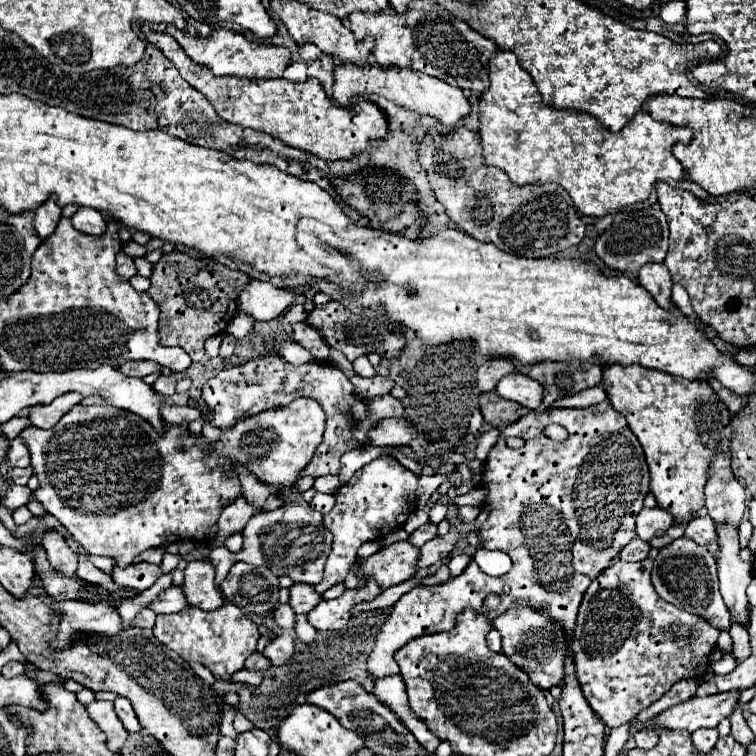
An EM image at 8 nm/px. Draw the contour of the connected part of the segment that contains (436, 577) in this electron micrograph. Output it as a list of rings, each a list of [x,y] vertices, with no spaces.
[[[443,563],[433,575],[421,579],[421,583],[423,583],[423,585],[439,585],[439,583],[445,583],[445,581],[449,581],[449,579],[451,579],[451,575],[449,575],[449,567],[447,563]]]

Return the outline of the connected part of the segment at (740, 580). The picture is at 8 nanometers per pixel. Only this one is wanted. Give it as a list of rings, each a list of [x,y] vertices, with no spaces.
[[[717,525],[717,535],[719,535],[719,545],[721,545],[721,555],[717,559],[721,595],[731,617],[741,627],[747,627],[751,605],[747,601],[745,589],[751,583],[755,571],[751,563],[745,563],[739,559],[737,529],[729,525]]]

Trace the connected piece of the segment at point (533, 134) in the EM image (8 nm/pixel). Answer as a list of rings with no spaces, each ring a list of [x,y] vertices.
[[[499,51],[491,61],[489,61],[489,79],[491,79],[491,87],[487,91],[483,91],[481,95],[481,103],[479,103],[479,109],[481,109],[481,129],[479,129],[479,135],[481,135],[481,145],[483,145],[483,157],[487,161],[487,165],[493,165],[501,171],[505,171],[509,175],[509,179],[515,183],[515,185],[543,185],[543,183],[559,183],[573,199],[575,203],[575,209],[581,213],[581,215],[587,215],[587,217],[605,217],[609,215],[611,211],[615,209],[621,209],[621,207],[627,207],[627,205],[633,205],[633,203],[639,203],[639,201],[645,201],[653,189],[653,183],[659,183],[659,181],[681,181],[685,177],[685,171],[683,171],[683,165],[673,157],[671,149],[675,143],[689,143],[691,137],[693,137],[693,131],[689,127],[671,127],[667,123],[659,123],[655,121],[647,111],[639,111],[619,133],[611,133],[607,129],[603,129],[599,125],[599,121],[595,121],[591,115],[587,113],[579,113],[579,111],[559,111],[559,109],[551,109],[547,105],[543,105],[541,101],[541,95],[531,79],[531,75],[519,65],[517,57],[511,53],[511,51]]]

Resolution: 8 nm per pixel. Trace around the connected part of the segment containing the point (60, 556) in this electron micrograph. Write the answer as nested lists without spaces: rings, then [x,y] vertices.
[[[47,529],[43,535],[41,535],[41,545],[47,553],[47,559],[49,563],[61,571],[63,575],[67,577],[75,577],[75,569],[77,569],[77,555],[69,549],[65,537],[55,531],[55,529]]]

